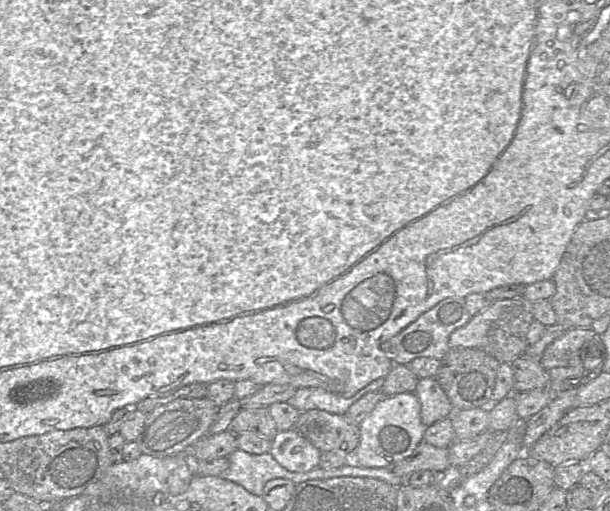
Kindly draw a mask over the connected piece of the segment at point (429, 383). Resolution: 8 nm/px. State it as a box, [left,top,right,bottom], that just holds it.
[414,377,453,427]

